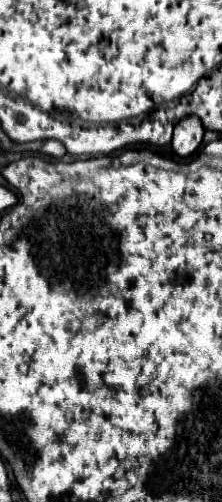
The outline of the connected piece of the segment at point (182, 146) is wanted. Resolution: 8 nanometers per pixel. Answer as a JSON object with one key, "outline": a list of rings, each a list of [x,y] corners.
{"outline":[[[194,115],[184,117],[182,121],[176,123],[174,127],[174,139],[172,139],[172,149],[180,157],[192,155],[202,143],[204,137],[204,127],[202,121]]]}

